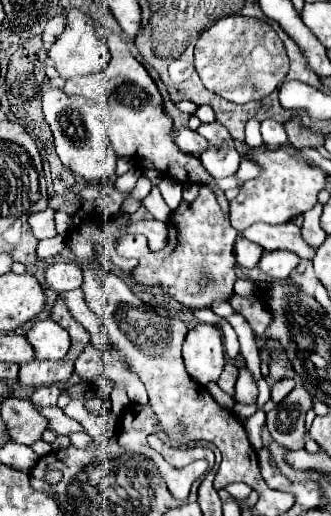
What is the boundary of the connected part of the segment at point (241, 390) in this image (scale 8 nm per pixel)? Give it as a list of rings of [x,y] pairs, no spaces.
[[[249,369],[239,371],[239,379],[235,383],[235,395],[233,399],[243,405],[251,405],[257,401],[257,385],[249,373]]]

